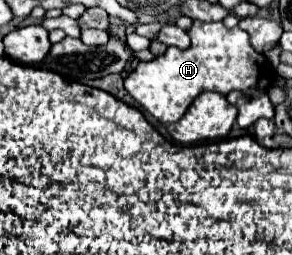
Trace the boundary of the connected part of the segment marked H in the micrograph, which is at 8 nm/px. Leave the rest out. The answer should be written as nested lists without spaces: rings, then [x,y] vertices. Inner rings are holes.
[[[195,20],[189,38],[189,50],[169,46],[167,52],[153,62],[139,62],[137,70],[125,78],[125,90],[159,122],[177,122],[201,92],[213,90],[225,96],[231,90],[247,90],[253,86],[267,88],[271,84],[273,70],[267,58],[249,46],[249,36],[239,26],[225,28],[223,22]]]

